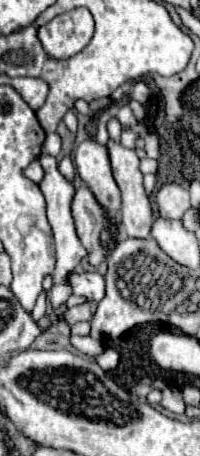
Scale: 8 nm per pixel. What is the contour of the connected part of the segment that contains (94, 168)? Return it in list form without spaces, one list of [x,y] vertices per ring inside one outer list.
[[[94,139],[82,141],[74,153],[74,165],[82,181],[92,189],[96,201],[104,205],[108,217],[118,217],[120,213],[120,189],[112,177],[108,151]]]

